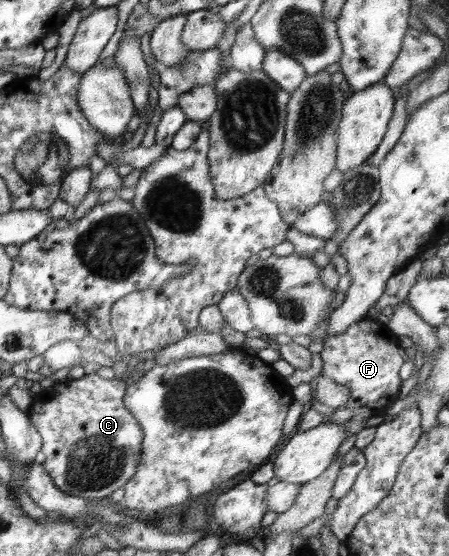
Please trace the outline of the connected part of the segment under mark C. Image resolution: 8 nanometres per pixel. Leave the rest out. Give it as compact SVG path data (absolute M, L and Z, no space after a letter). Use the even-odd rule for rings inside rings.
M92 372L91 374L85 374L78 379L66 379L62 376L58 376L55 384L49 388L42 389L36 395L33 396L31 406L27 412L30 416L31 422L34 427L40 432L42 438L41 451L45 455L45 462L42 463L46 473L52 478L54 485L59 487L64 493L73 495L76 497L82 497L86 500L109 500L110 495L116 491L119 487L122 487L129 479L134 477L140 458L142 455L142 442L143 431L138 423L138 420L130 413L129 409L126 409L123 399L127 383L124 379L104 379L100 375Z

